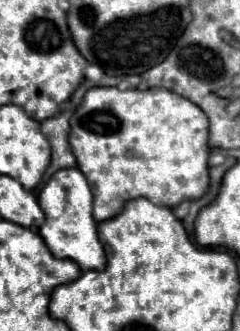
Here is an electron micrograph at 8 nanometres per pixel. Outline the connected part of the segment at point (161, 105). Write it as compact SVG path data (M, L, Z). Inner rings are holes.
M92 87L86 91L82 103L78 105L78 109L74 111L72 119L70 119L70 149L78 161L78 169L86 175L86 179L90 181L90 189L94 193L94 219L96 221L106 221L112 219L114 215L118 215L122 211L122 205L130 199L150 199L150 201L158 201L158 205L166 205L166 207L176 207L180 201L184 199L198 199L206 193L208 189L208 117L204 115L204 111L194 105L192 101L188 101L186 97L180 97L168 89L156 87L156 89L118 89L118 87Z

